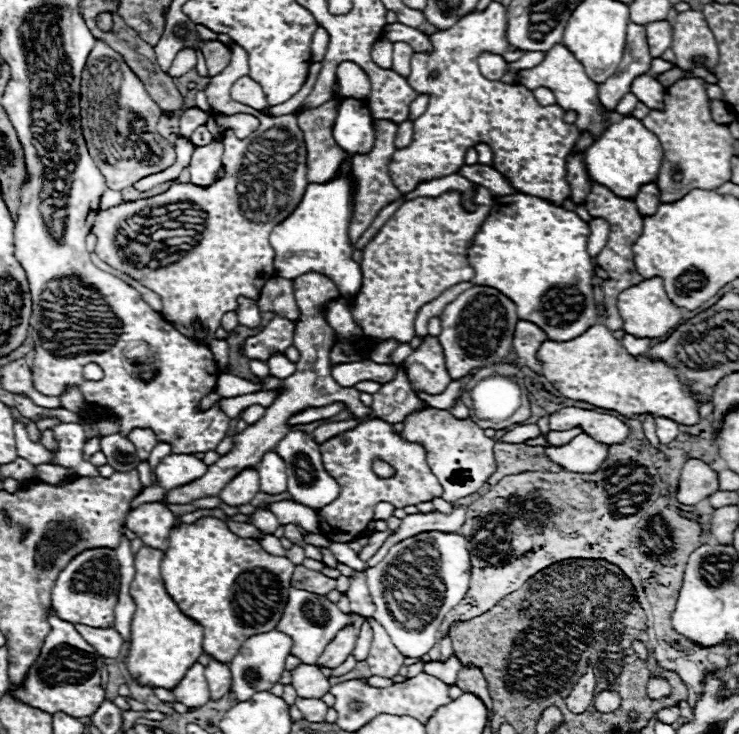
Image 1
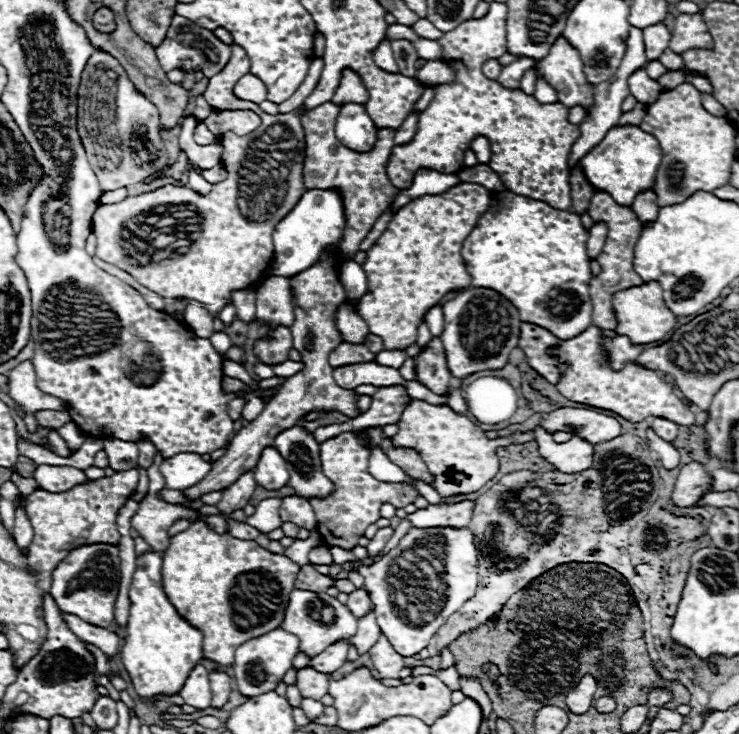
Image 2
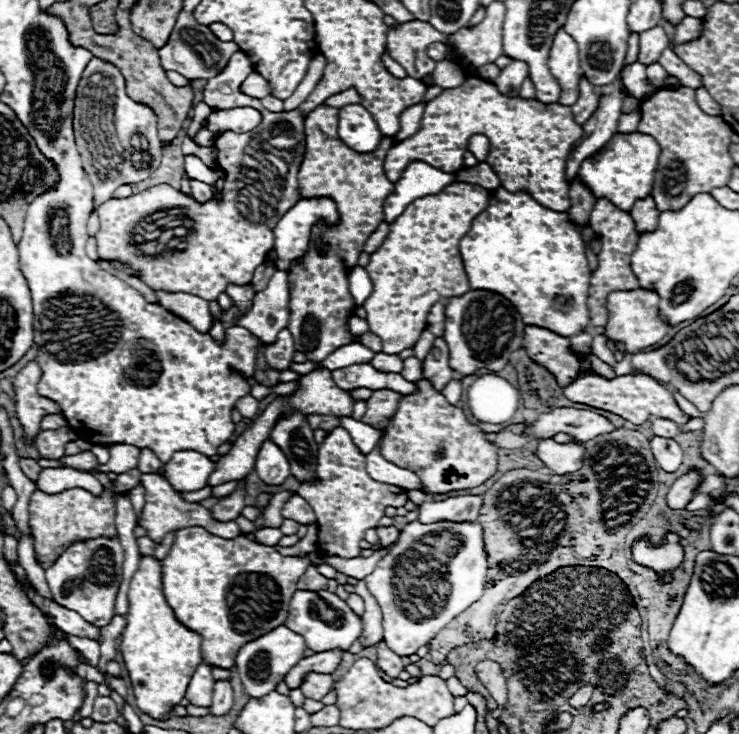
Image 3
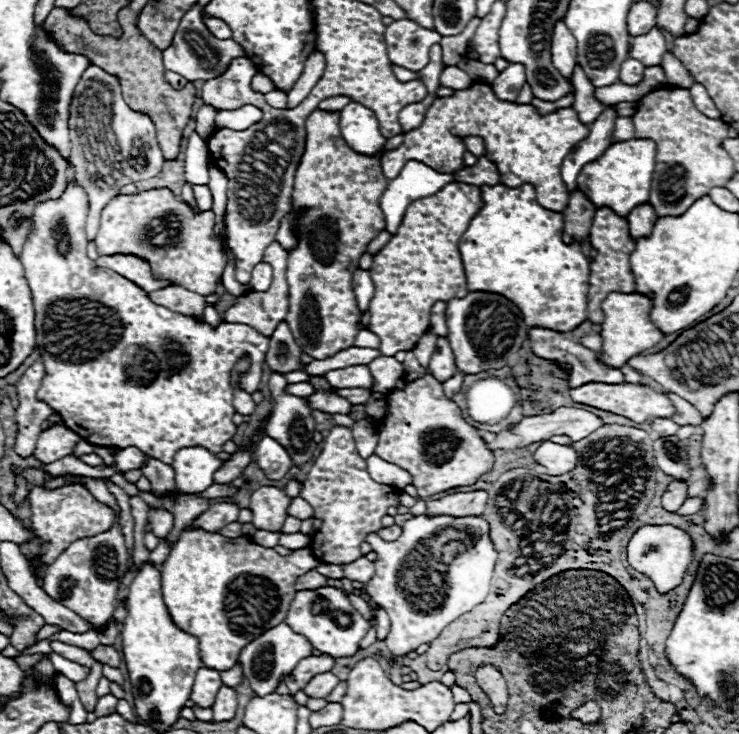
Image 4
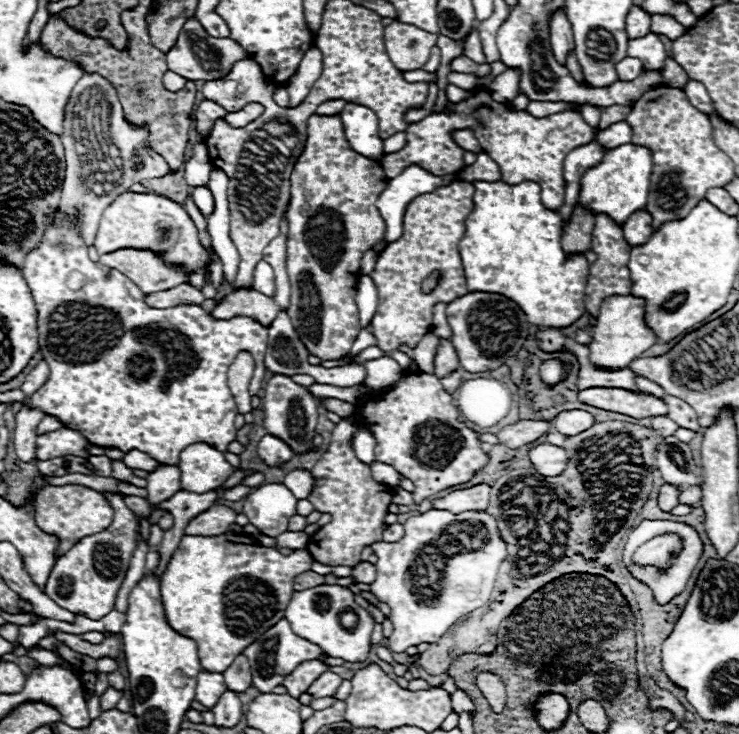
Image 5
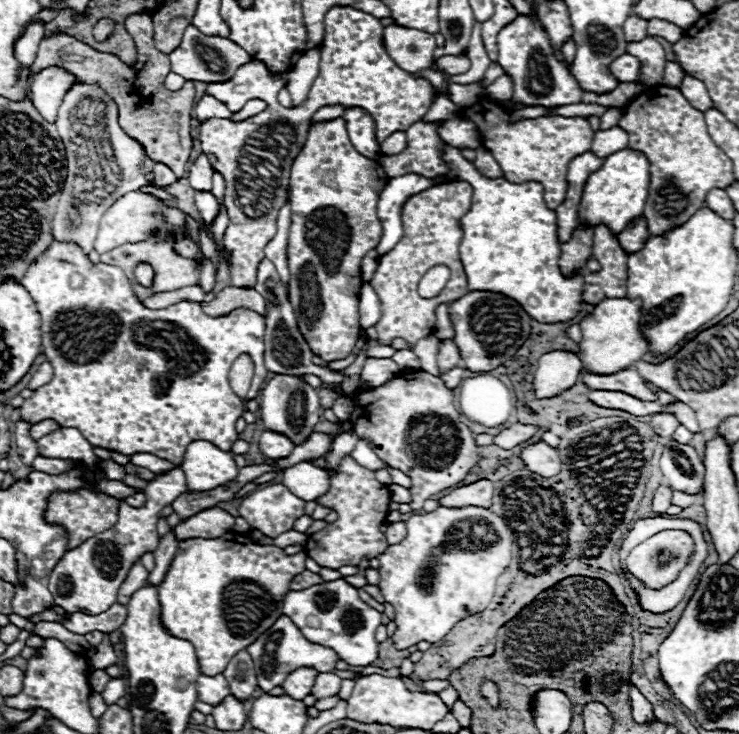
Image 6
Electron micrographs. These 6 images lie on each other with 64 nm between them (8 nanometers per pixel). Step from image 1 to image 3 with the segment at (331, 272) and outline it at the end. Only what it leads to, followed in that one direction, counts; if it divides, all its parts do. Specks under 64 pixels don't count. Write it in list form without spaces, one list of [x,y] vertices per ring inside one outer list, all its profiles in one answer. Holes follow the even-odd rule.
[[[326,198],[298,200],[294,208],[278,220],[278,226],[274,228],[274,248],[280,256],[278,268],[288,270],[290,262],[306,252],[310,228],[318,218],[334,224],[338,220],[336,204]],[[356,266],[350,270],[348,280],[350,280],[350,294],[352,294],[354,302],[358,306],[362,306],[366,302],[366,298],[372,294],[372,280],[368,278],[368,272],[364,268]]]

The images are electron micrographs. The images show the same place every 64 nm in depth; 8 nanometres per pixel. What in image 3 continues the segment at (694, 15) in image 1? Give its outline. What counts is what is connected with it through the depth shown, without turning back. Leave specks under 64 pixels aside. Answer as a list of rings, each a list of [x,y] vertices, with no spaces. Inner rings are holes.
[[[686,16],[678,26],[676,26],[676,38],[672,44],[682,44],[688,40],[694,40],[702,34],[702,20]]]

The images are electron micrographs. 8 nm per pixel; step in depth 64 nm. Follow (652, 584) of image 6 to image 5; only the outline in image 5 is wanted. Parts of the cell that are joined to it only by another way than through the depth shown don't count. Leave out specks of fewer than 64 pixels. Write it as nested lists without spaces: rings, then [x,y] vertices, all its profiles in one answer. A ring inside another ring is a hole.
[[[662,534],[646,544],[642,544],[634,556],[632,562],[638,566],[656,566],[662,570],[672,568],[672,554],[682,550],[682,538],[678,534]]]

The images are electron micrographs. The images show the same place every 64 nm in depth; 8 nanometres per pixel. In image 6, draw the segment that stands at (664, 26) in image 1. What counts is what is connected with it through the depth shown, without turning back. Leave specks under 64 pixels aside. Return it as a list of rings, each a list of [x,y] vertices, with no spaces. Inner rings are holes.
[[[646,36],[640,42],[628,44],[626,52],[636,56],[640,60],[640,64],[642,64],[640,78],[638,78],[640,84],[646,84],[646,86],[662,84],[662,74],[664,74],[666,58],[664,58],[664,48],[656,42],[654,36]]]

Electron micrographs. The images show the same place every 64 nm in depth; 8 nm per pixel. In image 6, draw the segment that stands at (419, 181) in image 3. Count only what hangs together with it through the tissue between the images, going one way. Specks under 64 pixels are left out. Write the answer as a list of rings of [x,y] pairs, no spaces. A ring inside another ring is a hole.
[[[404,174],[398,178],[390,178],[386,188],[380,194],[378,200],[378,218],[382,224],[382,236],[378,246],[374,248],[378,256],[384,256],[394,248],[394,244],[402,238],[402,206],[408,200],[408,196],[418,194],[432,186],[430,178],[416,176],[416,174]]]

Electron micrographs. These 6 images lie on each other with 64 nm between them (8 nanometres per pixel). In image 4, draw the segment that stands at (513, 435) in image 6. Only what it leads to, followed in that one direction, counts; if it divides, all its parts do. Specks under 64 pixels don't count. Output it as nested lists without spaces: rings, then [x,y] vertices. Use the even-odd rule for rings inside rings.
[[[558,408],[558,410],[552,412],[552,414],[522,418],[518,424],[512,424],[512,426],[508,428],[508,432],[520,436],[520,448],[522,448],[522,446],[528,446],[528,444],[538,442],[538,440],[548,440],[548,438],[554,436],[554,434],[564,434],[564,436],[568,436],[568,438],[572,438],[572,440],[580,440],[580,438],[588,436],[590,432],[594,432],[596,428],[600,428],[602,424],[604,424],[604,422],[602,422],[598,416],[594,416],[592,412],[588,412],[588,410],[580,410],[580,408]]]

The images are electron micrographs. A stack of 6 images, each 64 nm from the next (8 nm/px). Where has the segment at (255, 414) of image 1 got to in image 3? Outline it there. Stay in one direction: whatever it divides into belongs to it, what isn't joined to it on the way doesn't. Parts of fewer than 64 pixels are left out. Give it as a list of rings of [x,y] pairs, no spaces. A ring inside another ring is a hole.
[[[246,394],[246,396],[242,396],[242,398],[236,400],[236,408],[238,408],[238,412],[244,418],[252,418],[258,412],[258,400],[252,398],[250,394]]]

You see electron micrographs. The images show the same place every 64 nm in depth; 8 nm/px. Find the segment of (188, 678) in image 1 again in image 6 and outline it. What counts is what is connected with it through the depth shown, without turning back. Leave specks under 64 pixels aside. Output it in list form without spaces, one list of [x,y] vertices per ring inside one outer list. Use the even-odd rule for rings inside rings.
[[[200,674],[198,682],[196,682],[196,690],[198,690],[198,700],[212,704],[212,706],[220,704],[226,696],[232,694],[230,686],[222,674],[218,674],[218,676]]]

